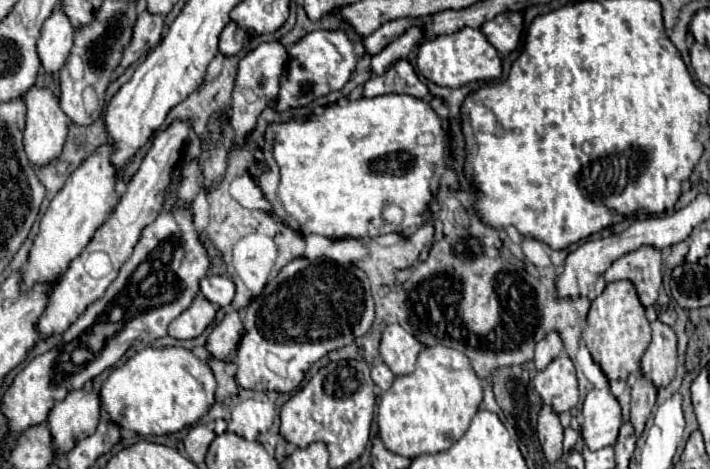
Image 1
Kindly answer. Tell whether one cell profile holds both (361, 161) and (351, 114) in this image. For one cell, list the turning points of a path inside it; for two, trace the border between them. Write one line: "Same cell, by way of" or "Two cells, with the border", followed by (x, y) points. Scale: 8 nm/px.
Same cell, by way of (357, 158), (341, 139)

